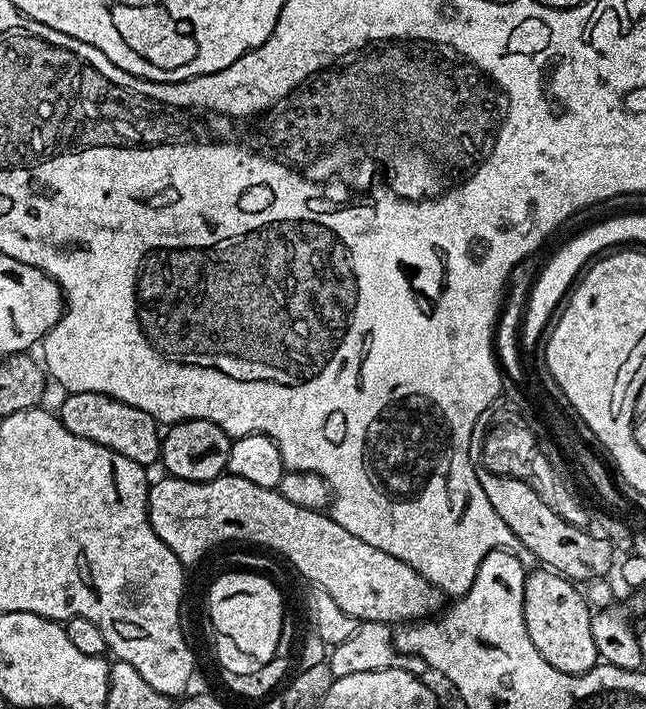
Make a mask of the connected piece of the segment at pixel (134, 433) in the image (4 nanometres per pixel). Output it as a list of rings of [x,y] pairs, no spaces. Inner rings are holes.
[[[68,392],[65,397],[58,415],[70,434],[98,442],[98,446],[106,446],[122,454],[122,458],[130,458],[130,462],[151,466],[159,461],[162,428],[153,416],[146,414],[146,410],[138,410],[138,406],[130,406],[118,398],[97,392]]]

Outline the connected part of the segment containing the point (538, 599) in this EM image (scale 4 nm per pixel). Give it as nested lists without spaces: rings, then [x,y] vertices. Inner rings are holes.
[[[543,566],[529,571],[524,577],[524,617],[526,618],[526,634],[530,634],[530,642],[534,642],[534,650],[546,658],[554,670],[562,670],[566,674],[582,674],[595,668],[598,663],[594,638],[592,637],[593,609],[590,607],[585,593],[580,592],[575,583]]]

